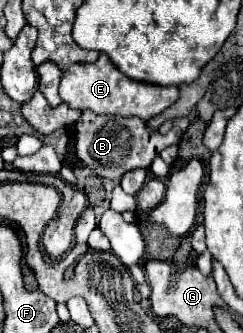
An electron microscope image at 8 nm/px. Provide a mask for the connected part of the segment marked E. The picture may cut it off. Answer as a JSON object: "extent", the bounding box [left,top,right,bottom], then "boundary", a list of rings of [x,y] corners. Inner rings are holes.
{"extent":[60,55,178,121],"boundary":[[[100,55],[96,63],[88,65],[72,65],[62,81],[60,81],[60,97],[62,101],[80,111],[94,111],[94,113],[106,113],[106,115],[122,115],[122,117],[140,117],[144,121],[160,115],[164,109],[168,109],[178,99],[178,87],[162,87],[162,85],[150,85],[150,83],[138,83],[124,73],[120,73],[108,55]]]}

